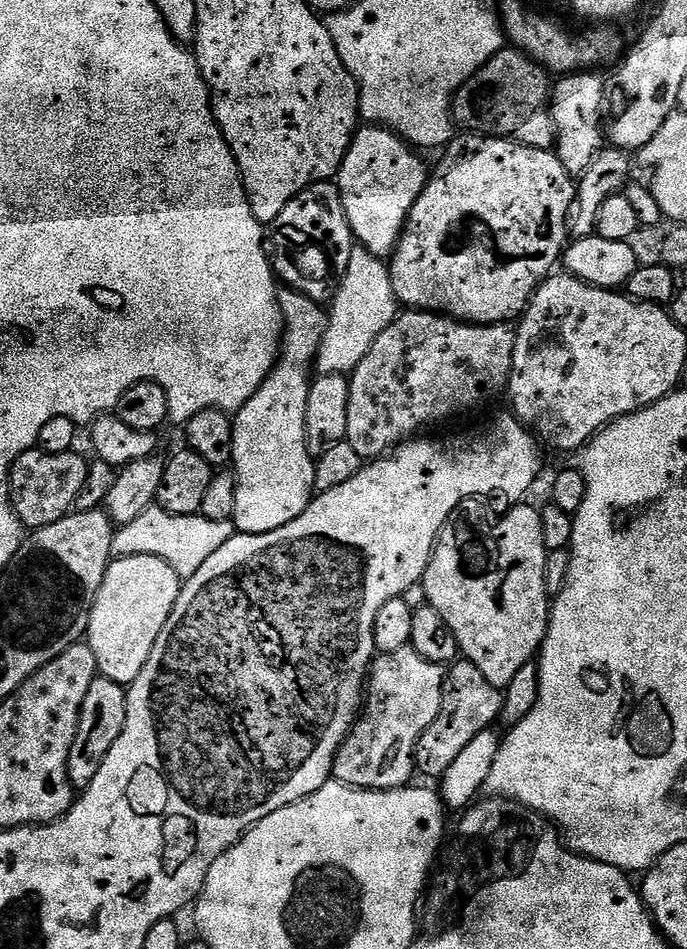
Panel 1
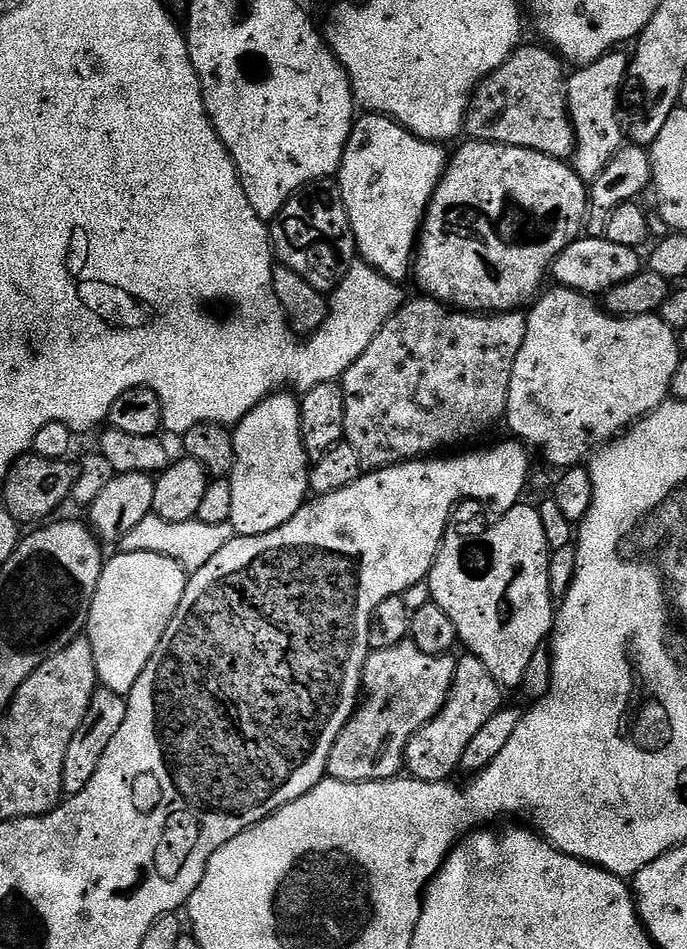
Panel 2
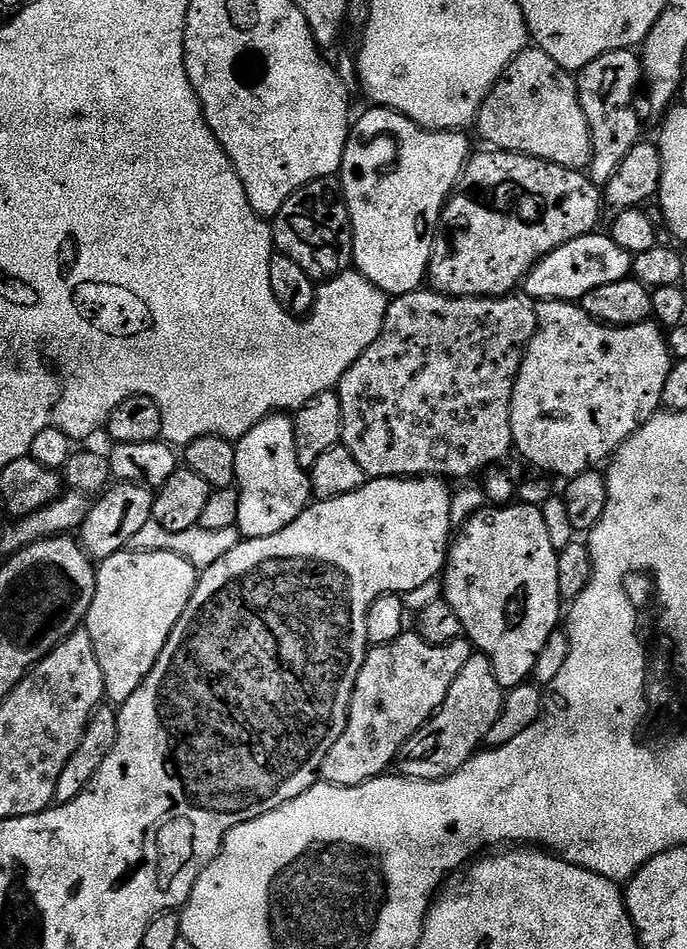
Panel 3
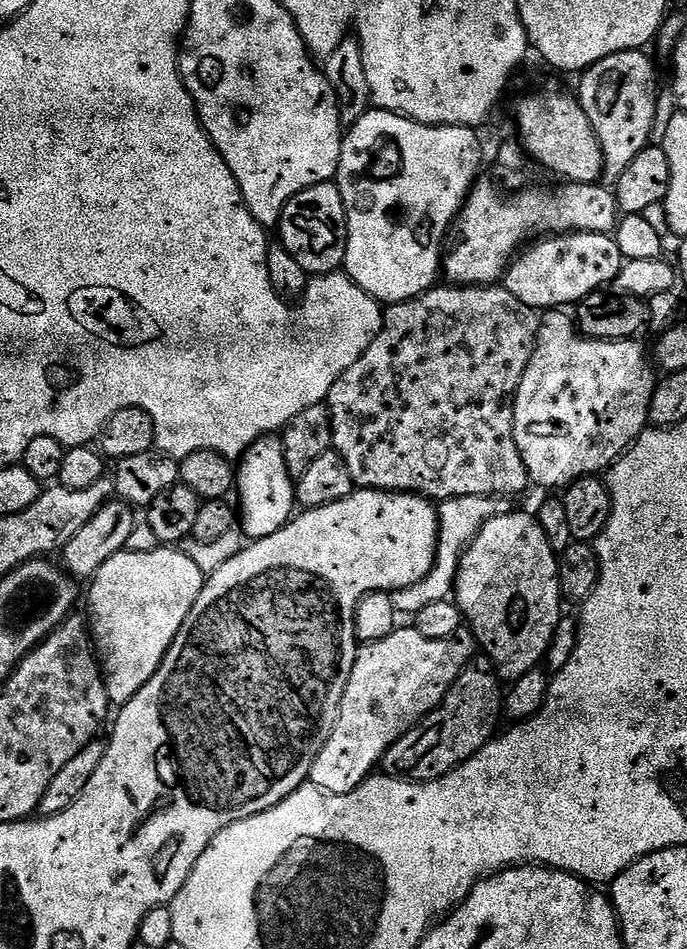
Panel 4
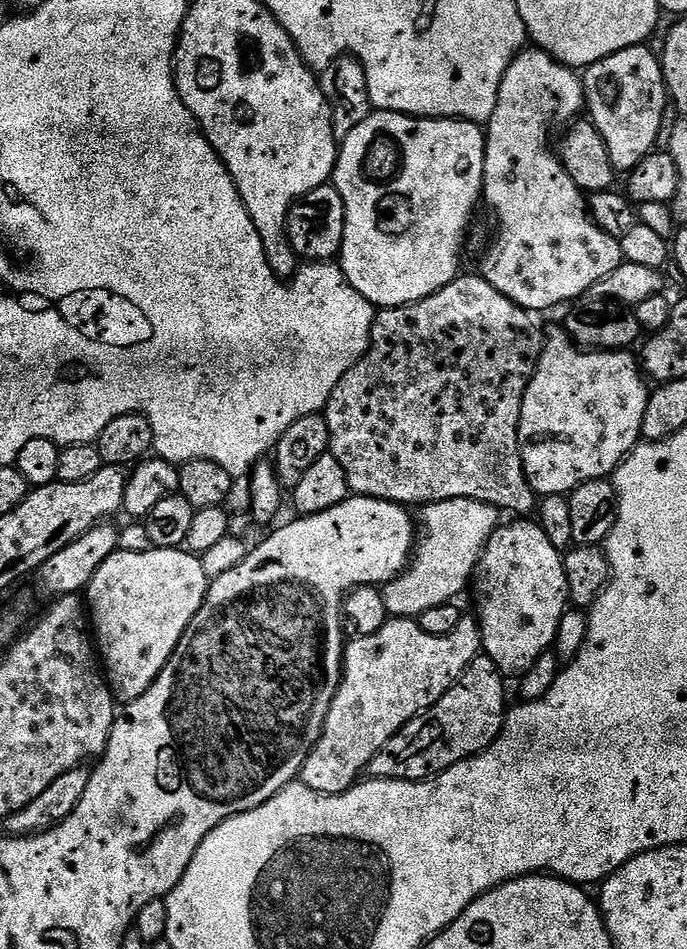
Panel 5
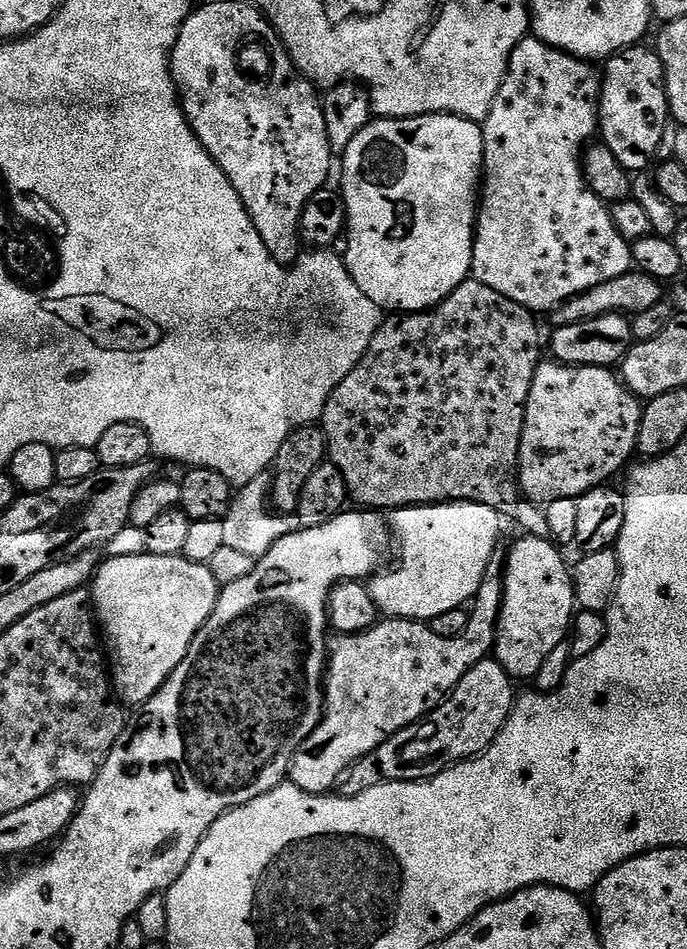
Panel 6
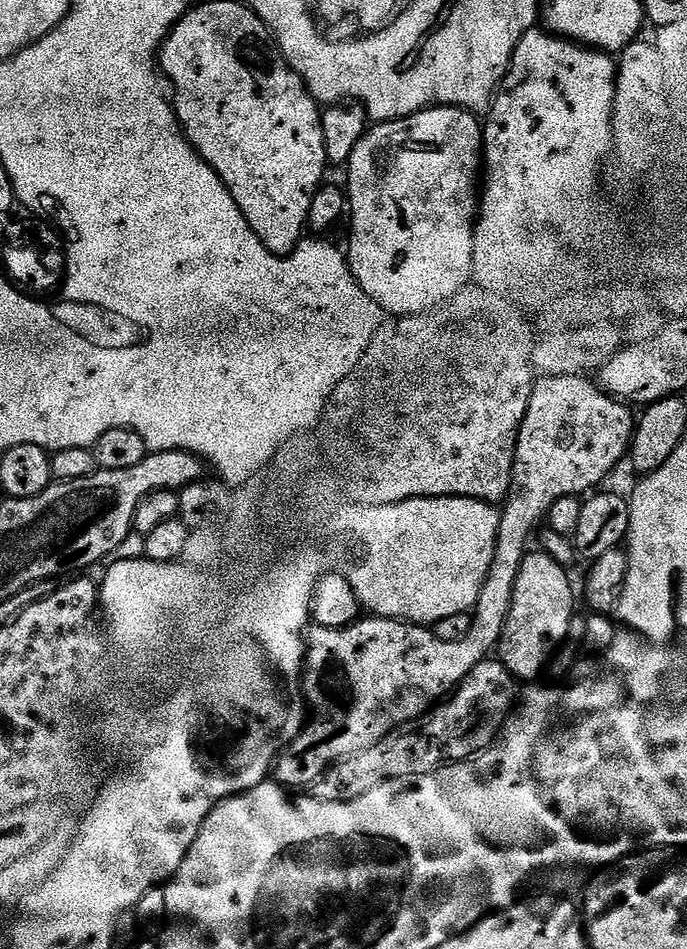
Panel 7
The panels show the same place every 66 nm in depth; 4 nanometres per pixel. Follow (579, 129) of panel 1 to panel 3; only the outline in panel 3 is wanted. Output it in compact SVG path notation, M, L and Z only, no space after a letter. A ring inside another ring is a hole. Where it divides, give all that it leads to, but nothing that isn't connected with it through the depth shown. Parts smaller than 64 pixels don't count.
M623 48L614 50L610 54L602 54L602 58L594 58L590 66L586 66L578 73L578 87L580 90L580 105L586 116L592 139L592 162L586 169L589 176L598 186L603 186L614 178L614 170L622 166L622 158L634 150L634 146L641 143L640 116L632 103L636 100L636 91L642 88L641 57L635 51Z

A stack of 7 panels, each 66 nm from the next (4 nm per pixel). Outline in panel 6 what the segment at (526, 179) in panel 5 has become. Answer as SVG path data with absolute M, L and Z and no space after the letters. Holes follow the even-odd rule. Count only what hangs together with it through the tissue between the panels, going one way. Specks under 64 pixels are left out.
M525 38L521 40L519 46L512 51L511 58L508 59L508 69L504 75L502 86L498 90L498 94L494 98L494 106L490 110L490 114L482 121L484 129L484 167L482 169L482 199L478 204L478 223L476 225L476 241L474 242L474 250L472 251L472 275L471 279L477 280L480 284L490 286L490 290L498 290L498 294L502 294L506 298L510 298L514 302L521 304L523 308L530 308L537 314L543 314L547 308L563 305L565 300L570 300L574 296L580 295L582 292L588 292L594 286L602 286L602 282L610 282L614 278L626 275L627 272L633 271L634 265L632 262L632 244L622 238L622 234L617 230L616 224L612 220L612 214L609 205L600 197L594 195L588 188L587 182L584 181L584 169L582 167L582 153L585 151L586 145L597 135L598 125L600 123L600 81L602 79L601 73L596 72L591 63L586 60L581 60L578 56L570 56L567 52L562 52L558 48L551 48L546 42L537 40L535 38Z

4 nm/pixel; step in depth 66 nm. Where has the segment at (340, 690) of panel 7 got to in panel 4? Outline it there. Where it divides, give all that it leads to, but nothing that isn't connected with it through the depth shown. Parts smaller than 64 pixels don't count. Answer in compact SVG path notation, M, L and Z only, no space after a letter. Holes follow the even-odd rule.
M548 310L540 316L540 329L534 346L534 354L530 358L530 366L526 366L526 374L522 374L522 382L518 386L516 401L514 402L514 442L518 442L518 454L522 454L522 462L528 471L528 479L533 485L541 484L544 488L557 488L557 490L567 488L568 485L582 479L584 476L595 476L603 473L611 468L632 447L632 443L649 427L651 399L654 398L654 390L658 383L657 369L650 359L649 349L647 352L639 344L639 339L589 339L587 336L578 334L573 317L569 313L567 316L566 313L567 311L564 310ZM400 626L382 642L363 645L357 651L354 670L350 670L346 694L342 694L338 722L314 758L311 787L341 796L369 779L390 746L441 704L477 652L476 637L467 626L450 638L426 638L414 626Z

